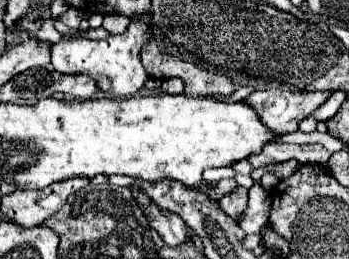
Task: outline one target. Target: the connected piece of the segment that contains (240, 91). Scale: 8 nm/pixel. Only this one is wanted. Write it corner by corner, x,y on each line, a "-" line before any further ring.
249,86
238,87
238,89
229,97
222,95
213,95
213,97
222,101
241,101
250,95
255,89

